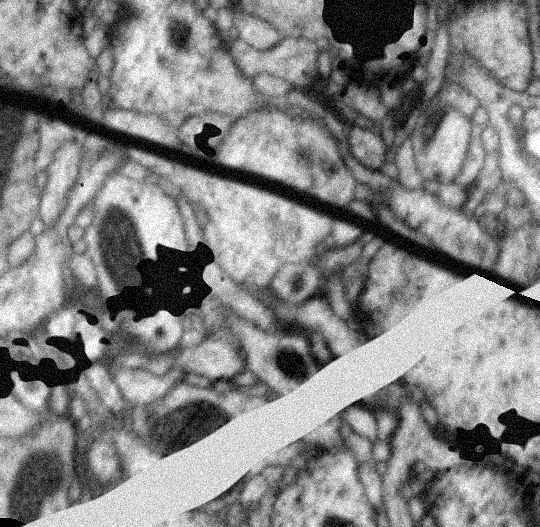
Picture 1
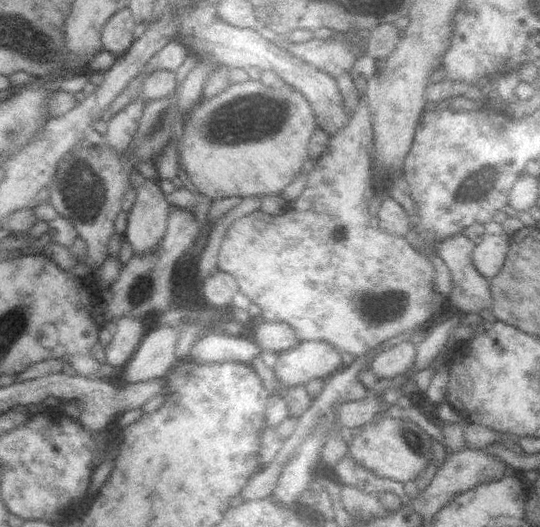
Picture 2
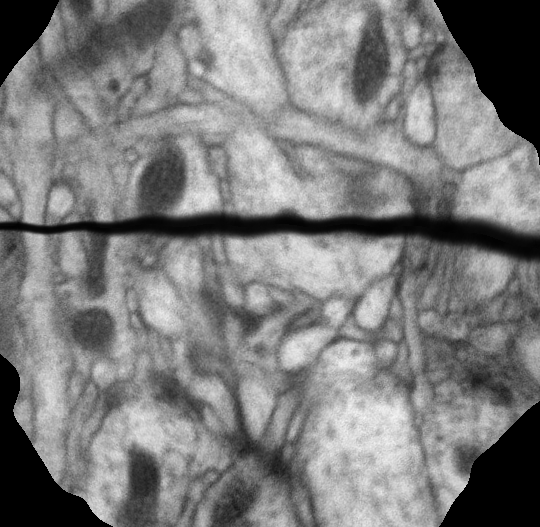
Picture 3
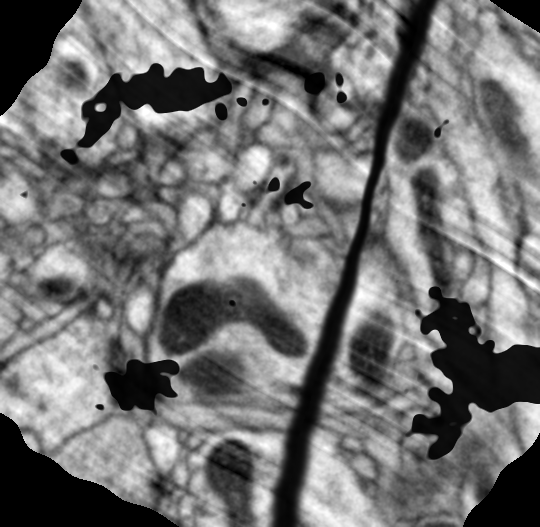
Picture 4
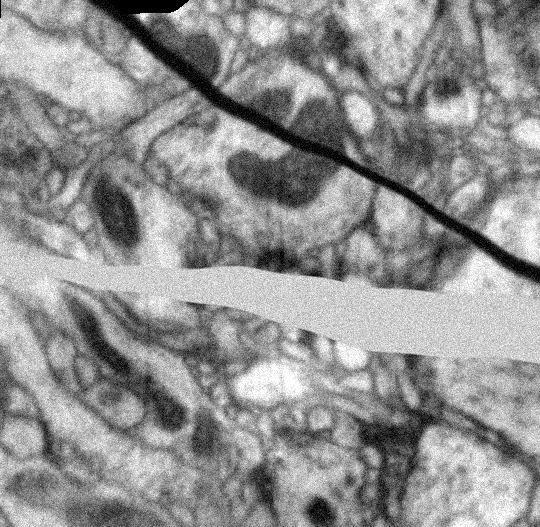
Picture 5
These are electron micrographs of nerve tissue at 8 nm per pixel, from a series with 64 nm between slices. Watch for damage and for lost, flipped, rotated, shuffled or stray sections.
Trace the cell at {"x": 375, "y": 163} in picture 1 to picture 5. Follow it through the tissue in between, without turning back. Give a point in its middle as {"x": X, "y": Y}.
{"x": 361, "y": 116}

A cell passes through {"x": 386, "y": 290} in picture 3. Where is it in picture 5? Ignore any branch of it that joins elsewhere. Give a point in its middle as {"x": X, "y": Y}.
{"x": 401, "y": 224}

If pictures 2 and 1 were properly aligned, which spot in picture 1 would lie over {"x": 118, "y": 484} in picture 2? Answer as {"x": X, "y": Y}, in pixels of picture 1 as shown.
{"x": 496, "y": 428}

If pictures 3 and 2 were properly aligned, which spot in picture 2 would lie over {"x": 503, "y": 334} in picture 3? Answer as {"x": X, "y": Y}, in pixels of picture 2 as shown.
{"x": 373, "y": 506}

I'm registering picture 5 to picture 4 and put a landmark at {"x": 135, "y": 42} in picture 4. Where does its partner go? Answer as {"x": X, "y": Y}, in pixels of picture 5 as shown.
{"x": 526, "y": 375}

